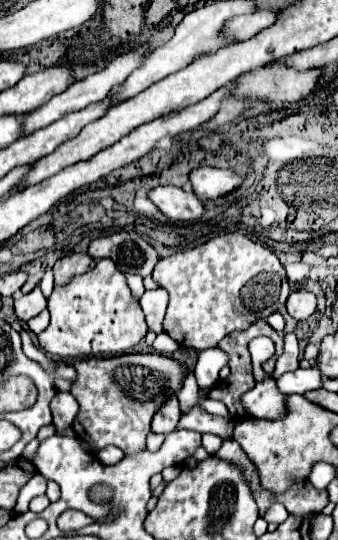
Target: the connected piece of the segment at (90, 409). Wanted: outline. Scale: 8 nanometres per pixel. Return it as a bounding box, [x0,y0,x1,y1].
[70,354,186,452]

